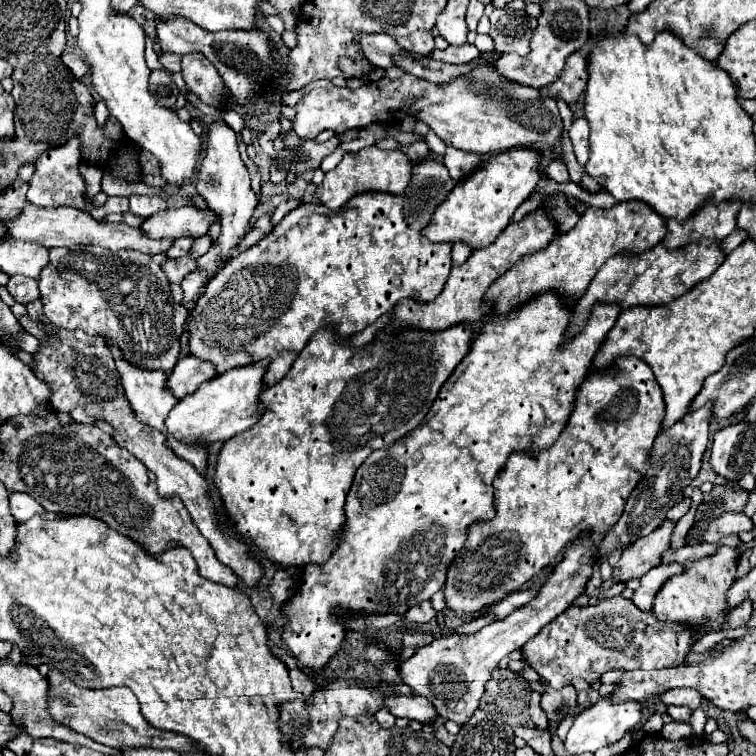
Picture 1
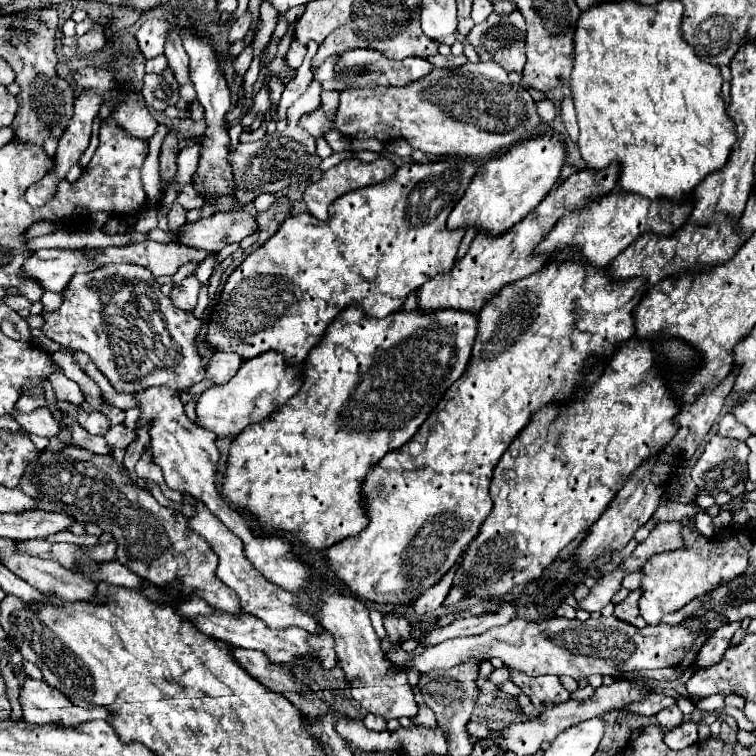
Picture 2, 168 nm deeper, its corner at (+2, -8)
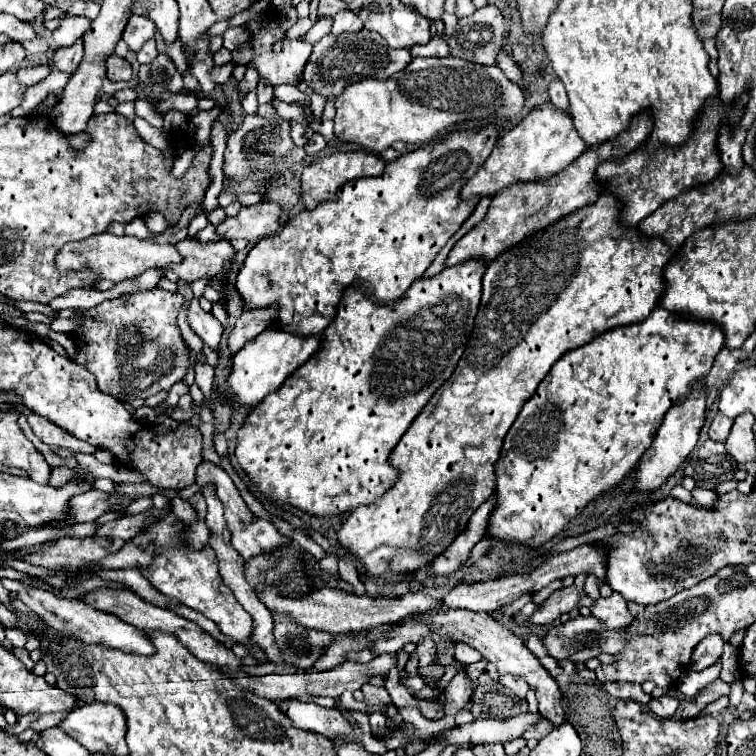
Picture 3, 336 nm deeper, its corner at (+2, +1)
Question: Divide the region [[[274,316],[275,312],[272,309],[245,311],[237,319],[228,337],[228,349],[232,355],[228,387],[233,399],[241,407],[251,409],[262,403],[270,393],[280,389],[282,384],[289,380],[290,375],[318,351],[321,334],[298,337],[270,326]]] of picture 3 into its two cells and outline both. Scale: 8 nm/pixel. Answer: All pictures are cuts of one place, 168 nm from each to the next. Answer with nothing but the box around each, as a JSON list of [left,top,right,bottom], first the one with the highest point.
[[228,309,275,356],[227,326,321,409]]

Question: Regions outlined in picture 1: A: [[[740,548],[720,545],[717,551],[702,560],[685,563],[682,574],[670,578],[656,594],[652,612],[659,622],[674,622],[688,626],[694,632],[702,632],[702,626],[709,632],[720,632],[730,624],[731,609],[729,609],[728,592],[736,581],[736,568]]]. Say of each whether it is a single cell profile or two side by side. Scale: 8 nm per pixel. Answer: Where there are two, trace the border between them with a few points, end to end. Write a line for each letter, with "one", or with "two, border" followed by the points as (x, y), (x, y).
A: one

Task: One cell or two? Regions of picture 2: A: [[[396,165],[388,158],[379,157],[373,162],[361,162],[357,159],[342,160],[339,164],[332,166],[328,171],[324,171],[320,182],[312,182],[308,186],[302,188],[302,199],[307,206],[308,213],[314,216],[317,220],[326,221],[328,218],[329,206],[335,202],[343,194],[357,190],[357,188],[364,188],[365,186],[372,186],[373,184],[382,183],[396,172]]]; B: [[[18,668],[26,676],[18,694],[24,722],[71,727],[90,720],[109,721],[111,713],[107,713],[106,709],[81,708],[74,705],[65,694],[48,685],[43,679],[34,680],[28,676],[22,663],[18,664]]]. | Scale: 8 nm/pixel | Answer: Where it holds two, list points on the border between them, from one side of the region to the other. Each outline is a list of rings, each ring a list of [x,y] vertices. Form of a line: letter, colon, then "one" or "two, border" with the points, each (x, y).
A: one
B: one

